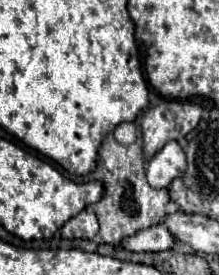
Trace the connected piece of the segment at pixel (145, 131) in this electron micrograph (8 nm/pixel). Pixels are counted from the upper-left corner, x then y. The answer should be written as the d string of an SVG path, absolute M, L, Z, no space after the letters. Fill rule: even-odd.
M162 101L140 115L144 155L152 157L166 141L186 137L200 121L202 109L186 101Z

